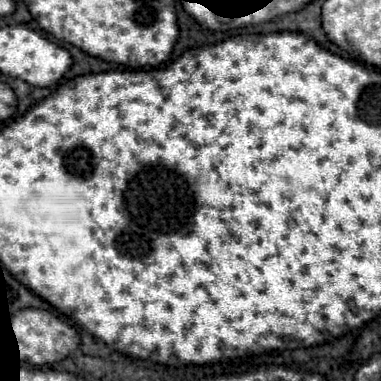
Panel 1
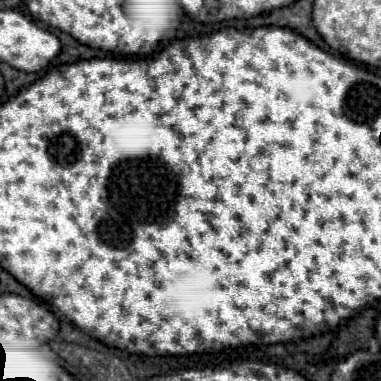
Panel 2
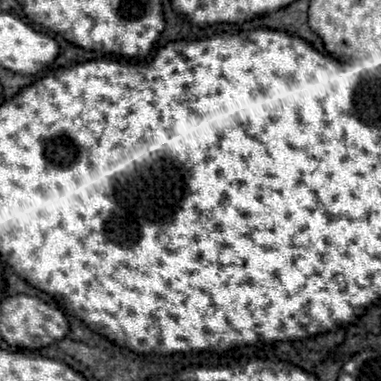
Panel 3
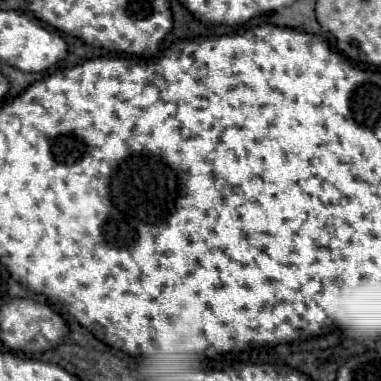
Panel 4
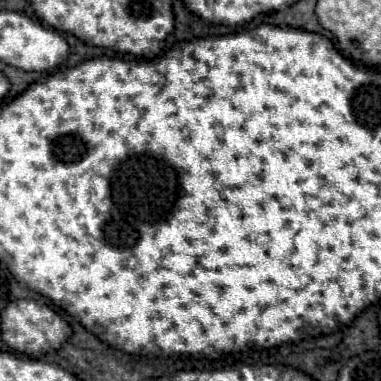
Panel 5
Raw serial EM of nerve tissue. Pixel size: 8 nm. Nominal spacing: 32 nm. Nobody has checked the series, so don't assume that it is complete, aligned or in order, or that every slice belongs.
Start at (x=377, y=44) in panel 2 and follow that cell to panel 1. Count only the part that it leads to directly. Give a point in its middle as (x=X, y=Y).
(x=376, y=22)

